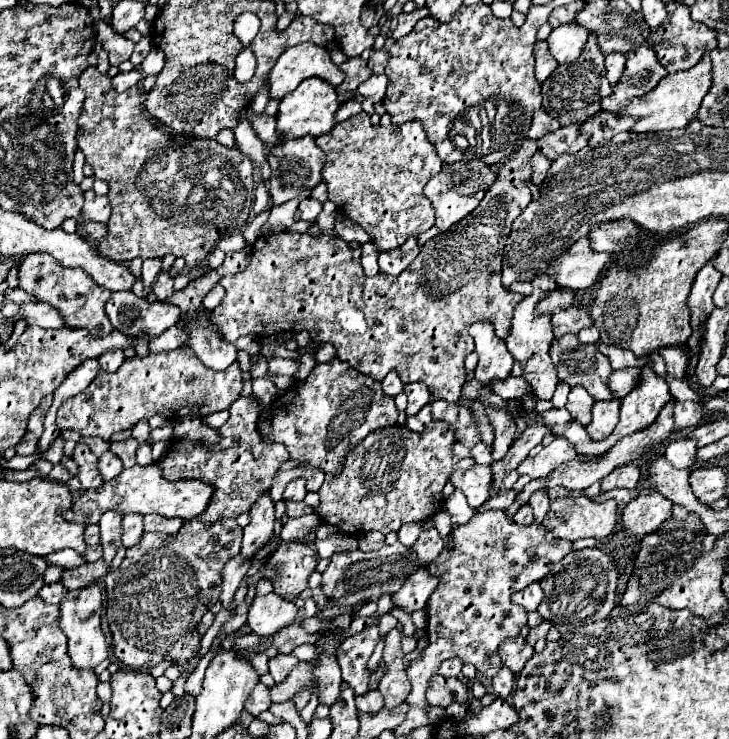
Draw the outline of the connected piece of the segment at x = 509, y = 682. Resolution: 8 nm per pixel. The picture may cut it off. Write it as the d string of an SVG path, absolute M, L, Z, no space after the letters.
M502 666L502 670L492 680L492 692L500 698L508 698L512 690L514 690L514 674L506 666Z

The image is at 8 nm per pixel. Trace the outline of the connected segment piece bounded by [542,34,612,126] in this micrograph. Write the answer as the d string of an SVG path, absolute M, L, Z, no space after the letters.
M590 34L580 58L572 64L562 64L554 70L554 74L542 84L542 108L552 116L558 118L562 126L574 124L574 122L584 122L586 118L594 116L600 110L602 98L610 96L610 82L606 82L606 72L604 72L604 54L598 50L594 34Z

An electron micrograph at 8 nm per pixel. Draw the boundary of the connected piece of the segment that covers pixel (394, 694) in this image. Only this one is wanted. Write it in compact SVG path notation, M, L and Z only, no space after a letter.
M398 624L394 630L388 632L384 640L384 662L386 662L386 676L380 682L378 692L386 700L386 708L396 708L406 700L412 686L406 676L406 668L402 664L404 652L402 652L402 624Z

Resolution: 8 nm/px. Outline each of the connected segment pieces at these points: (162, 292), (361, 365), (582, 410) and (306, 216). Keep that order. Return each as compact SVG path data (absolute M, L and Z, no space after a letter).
M160 272L158 278L156 278L156 282L154 282L154 286L152 286L152 290L154 290L154 294L156 294L160 300L166 300L166 298L172 296L172 292L174 292L172 284L174 284L174 280L172 280L170 272Z
M484 200L474 214L454 224L452 230L428 240L418 258L396 278L386 274L368 278L360 264L350 258L352 250L342 238L332 240L328 234L316 238L296 232L264 234L254 244L248 266L238 274L220 278L226 294L212 312L214 324L222 328L226 342L236 342L246 334L264 338L278 332L305 330L316 342L332 344L342 362L348 362L370 378L384 380L390 370L398 370L404 384L424 382L434 396L458 402L460 388L466 382L464 358L474 352L474 340L468 336L470 324L492 322L496 334L506 338L514 306L524 298L522 294L506 292L500 282L500 262L514 220L506 218L506 214L494 214L494 206L486 206Z
M574 386L574 388L570 390L566 410L572 414L574 420L578 420L582 426L586 426L586 424L590 422L592 404L594 404L594 398L592 398L582 386Z
M306 198L306 200L300 202L298 210L300 210L302 220L310 220L310 222L314 222L316 216L320 214L320 210L322 210L322 204L320 204L318 200L314 200L314 198Z

